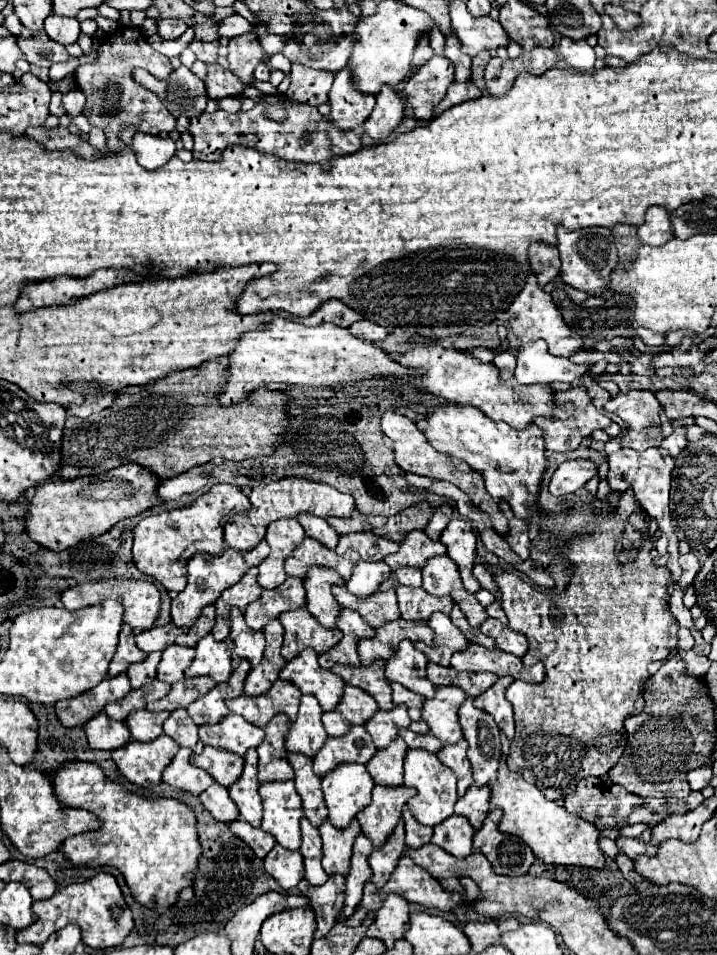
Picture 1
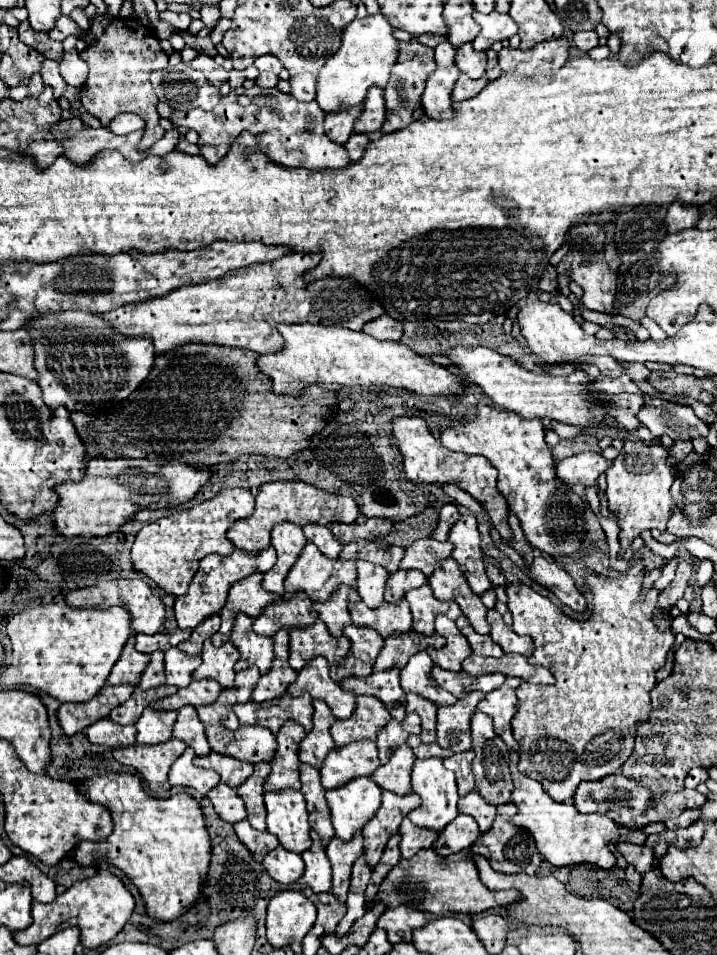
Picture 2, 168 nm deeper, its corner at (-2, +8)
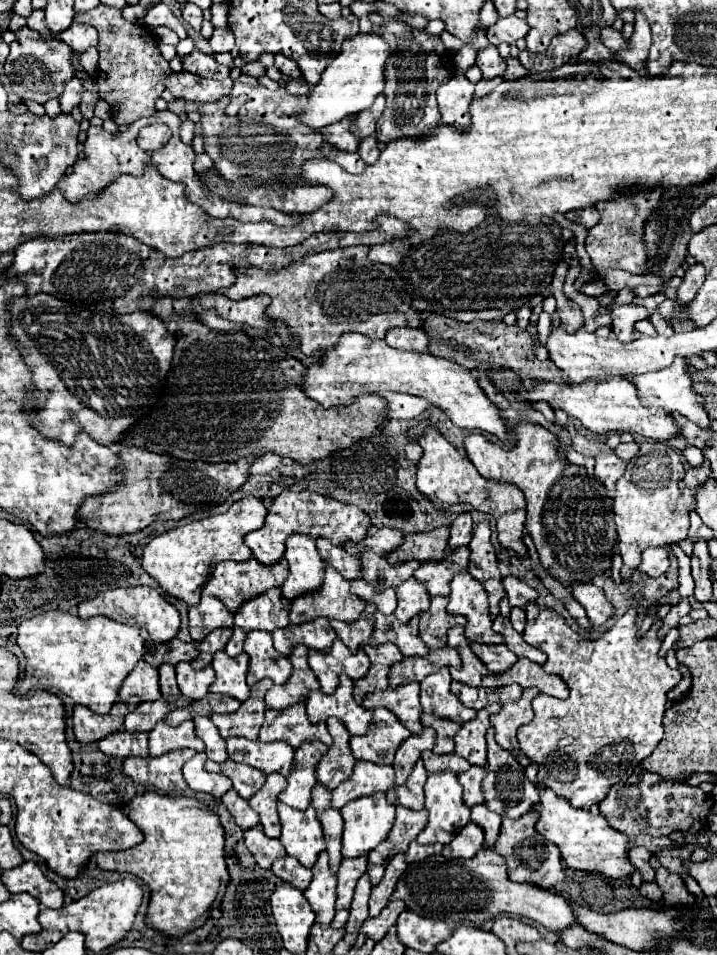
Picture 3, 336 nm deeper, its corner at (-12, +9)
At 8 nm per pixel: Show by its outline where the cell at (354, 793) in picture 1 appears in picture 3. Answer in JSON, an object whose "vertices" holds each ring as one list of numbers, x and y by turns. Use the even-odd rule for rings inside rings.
{"vertices":[[373,792,369,796,361,796,361,798,347,802,341,808,341,816,345,820,343,856,355,858,357,854,367,854,369,850,373,850,373,846,377,846,377,842,381,842,381,838,389,834,393,826,393,818,395,818,395,806,385,798,383,792]]}

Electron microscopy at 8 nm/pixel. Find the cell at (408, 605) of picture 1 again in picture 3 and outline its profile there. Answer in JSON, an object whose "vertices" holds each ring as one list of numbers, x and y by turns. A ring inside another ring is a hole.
{"vertices":[[433,596,431,608,421,614,421,640,429,648,441,648,447,644,447,630,457,624,465,626,467,618,447,612,447,596]]}

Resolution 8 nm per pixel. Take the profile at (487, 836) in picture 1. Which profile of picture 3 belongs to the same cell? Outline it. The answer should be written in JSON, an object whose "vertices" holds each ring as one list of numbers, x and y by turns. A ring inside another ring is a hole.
{"vertices":[[529,810,527,814,523,814,517,820,503,818,501,834,499,834,493,850,507,860,509,880,515,880,515,882,533,882,533,884,539,884,543,888,553,888,557,882,561,882,565,878,563,866,561,866,561,856,559,856,557,846,553,842,545,840,543,834,539,834,535,830,537,820,539,820,539,814,535,810]]}

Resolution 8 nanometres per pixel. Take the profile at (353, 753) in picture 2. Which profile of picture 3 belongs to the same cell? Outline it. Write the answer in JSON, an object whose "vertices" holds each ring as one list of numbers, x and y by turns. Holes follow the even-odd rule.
{"vertices":[[357,760,353,766,353,774,333,790,331,806,339,810,341,806,345,806,345,802,359,798,361,794,371,794,373,790,385,792,389,790,389,786,395,786,393,766]]}

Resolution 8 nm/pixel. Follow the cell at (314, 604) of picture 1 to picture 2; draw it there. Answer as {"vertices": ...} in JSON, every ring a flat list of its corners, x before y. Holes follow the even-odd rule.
{"vertices":[[341,587,331,597,331,601,327,601,327,603,313,603,313,607,319,613,321,621,327,625,329,633,335,639,339,639,343,635,343,627,347,623,351,623,351,615,347,611,347,603,349,601,359,601,357,591,355,589,349,589,349,587]]}

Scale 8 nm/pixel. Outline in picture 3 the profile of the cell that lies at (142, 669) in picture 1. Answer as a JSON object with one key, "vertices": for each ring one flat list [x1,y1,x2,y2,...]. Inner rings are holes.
{"vertices":[[163,664,159,668,159,686,163,696,177,696,179,688,175,682,175,666,173,664]]}

